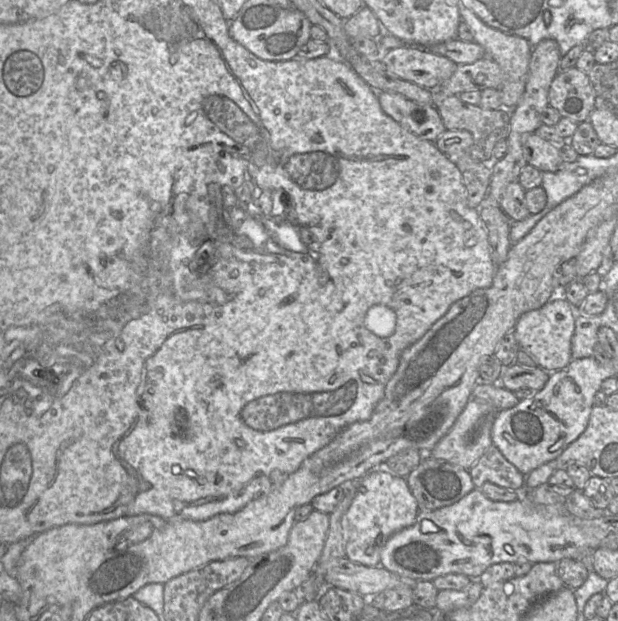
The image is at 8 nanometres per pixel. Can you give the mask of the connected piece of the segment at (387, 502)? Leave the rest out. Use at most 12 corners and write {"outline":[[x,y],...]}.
{"outline":[[385,467],[355,483],[346,558],[380,566],[387,540],[415,523],[406,477]]}

